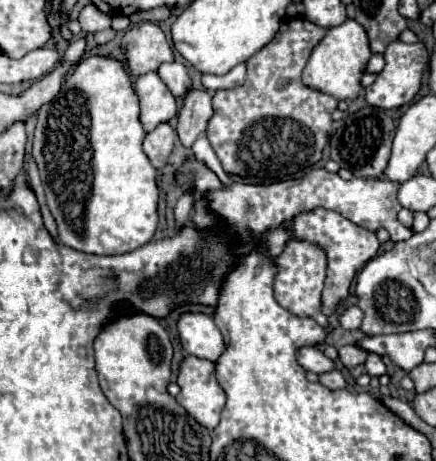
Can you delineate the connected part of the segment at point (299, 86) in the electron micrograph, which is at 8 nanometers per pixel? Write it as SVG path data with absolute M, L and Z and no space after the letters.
M309 19L283 21L277 37L249 57L245 85L215 93L215 113L207 125L207 139L227 173L247 183L263 183L263 179L293 177L321 159L321 151L329 141L331 113L337 109L337 99L307 87L301 73L307 57L325 33L327 29Z

